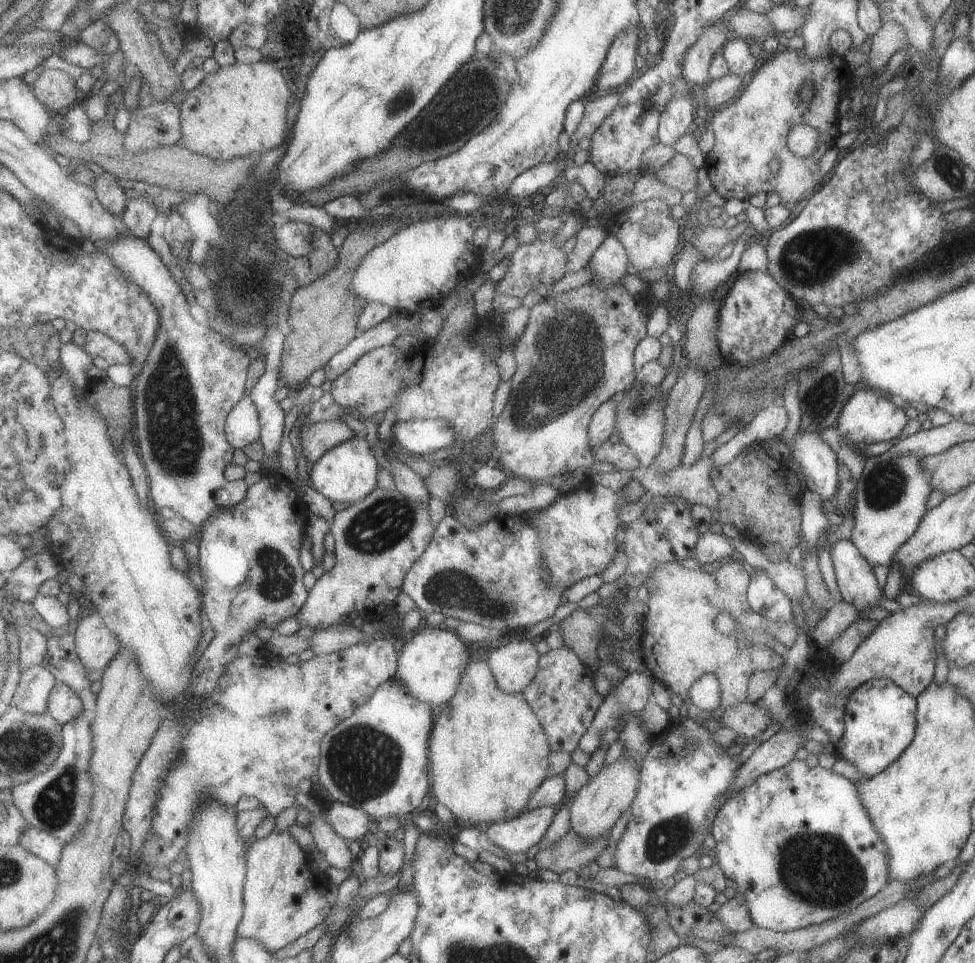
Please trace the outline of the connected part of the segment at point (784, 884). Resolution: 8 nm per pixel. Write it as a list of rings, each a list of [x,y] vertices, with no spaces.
[[[795,758],[783,767],[761,774],[751,785],[735,792],[720,807],[711,833],[716,841],[715,861],[719,863],[725,876],[736,882],[738,890],[745,896],[749,906],[749,914],[756,927],[776,932],[790,932],[810,925],[817,925],[832,920],[839,914],[853,911],[859,904],[873,897],[889,883],[889,866],[887,865],[889,854],[884,839],[881,839],[880,831],[873,825],[855,783],[833,769],[826,769],[820,765],[811,768],[806,760]]]

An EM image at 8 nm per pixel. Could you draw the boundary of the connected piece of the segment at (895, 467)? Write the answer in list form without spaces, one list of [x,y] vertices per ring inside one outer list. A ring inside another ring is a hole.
[[[892,451],[866,459],[860,478],[857,480],[854,528],[851,541],[859,553],[874,567],[882,565],[890,568],[894,553],[907,541],[920,526],[920,521],[929,511],[928,497],[933,490],[931,472],[923,465],[924,457],[904,453],[895,455]]]

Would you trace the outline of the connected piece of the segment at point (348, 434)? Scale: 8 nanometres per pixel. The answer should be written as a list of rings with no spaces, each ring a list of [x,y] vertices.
[[[344,421],[304,422],[300,435],[305,459],[314,464],[339,444],[357,436]]]

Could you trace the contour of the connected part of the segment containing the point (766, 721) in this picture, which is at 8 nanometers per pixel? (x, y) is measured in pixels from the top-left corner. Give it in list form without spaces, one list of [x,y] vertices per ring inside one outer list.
[[[748,701],[728,707],[721,718],[724,726],[749,740],[762,734],[772,723],[772,715],[768,710]]]

